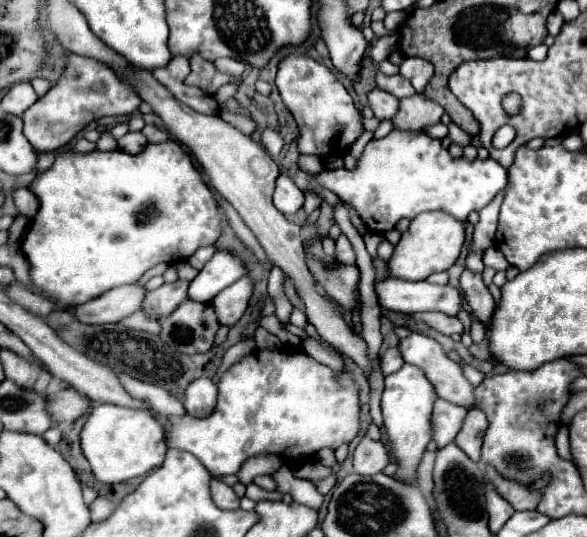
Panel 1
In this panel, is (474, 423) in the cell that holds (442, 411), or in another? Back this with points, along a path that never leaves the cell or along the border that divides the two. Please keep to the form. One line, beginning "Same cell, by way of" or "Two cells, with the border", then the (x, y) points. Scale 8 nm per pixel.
Two cells, with the border (454, 442), (454, 439), (456, 438), (458, 431), (460, 431), (460, 429), (462, 428), (462, 423), (464, 422), (466, 415), (468, 414), (468, 409)

